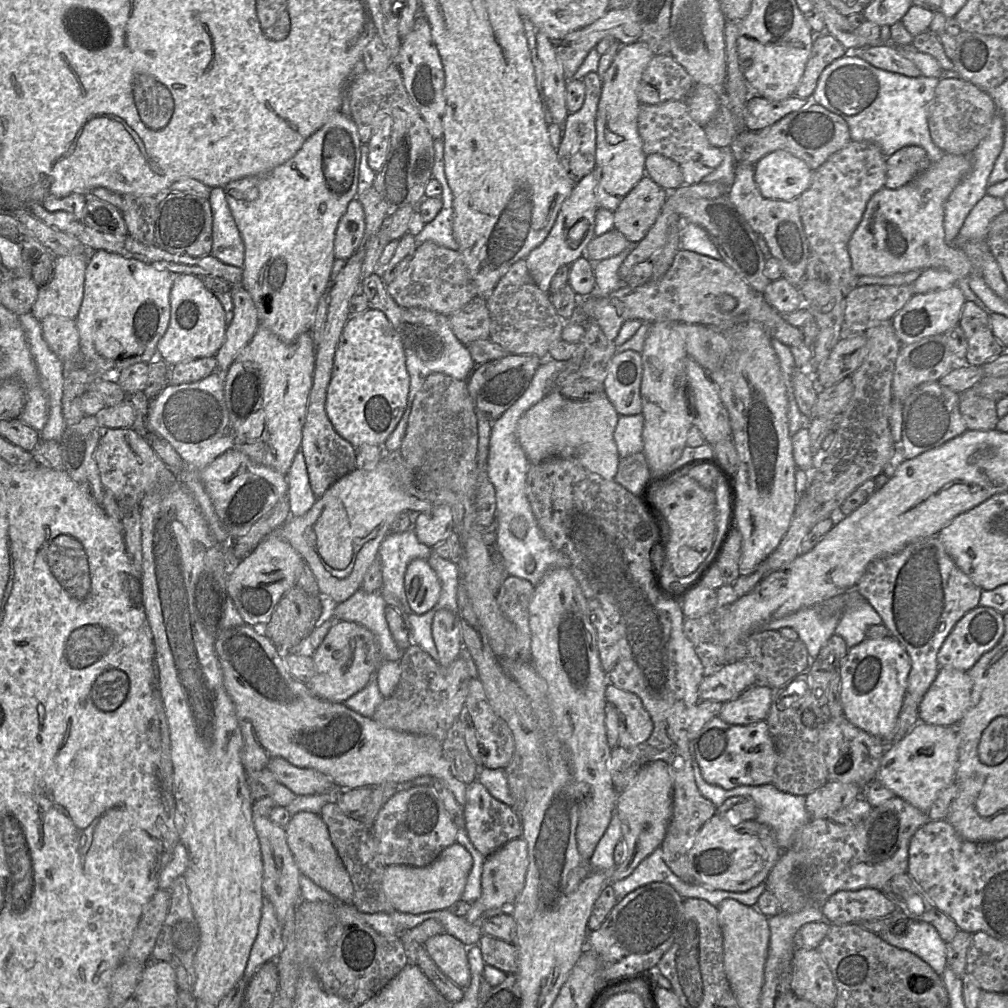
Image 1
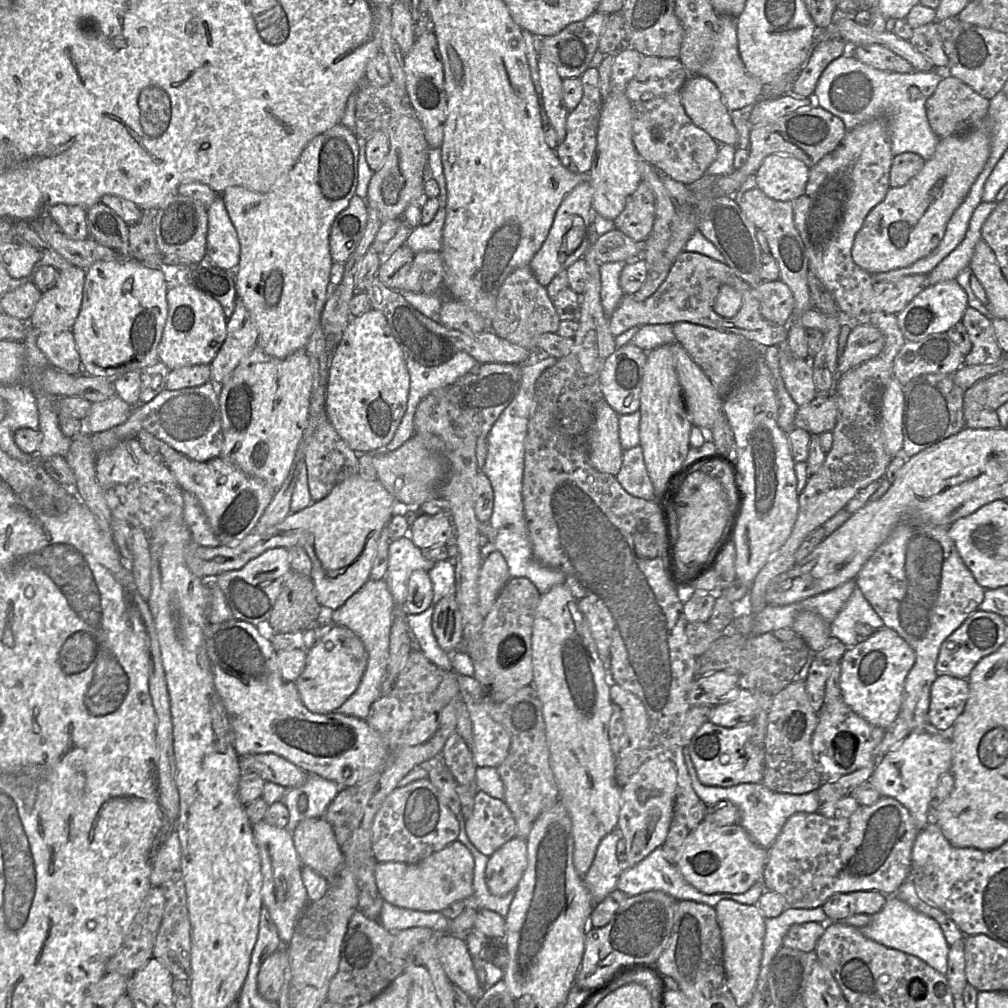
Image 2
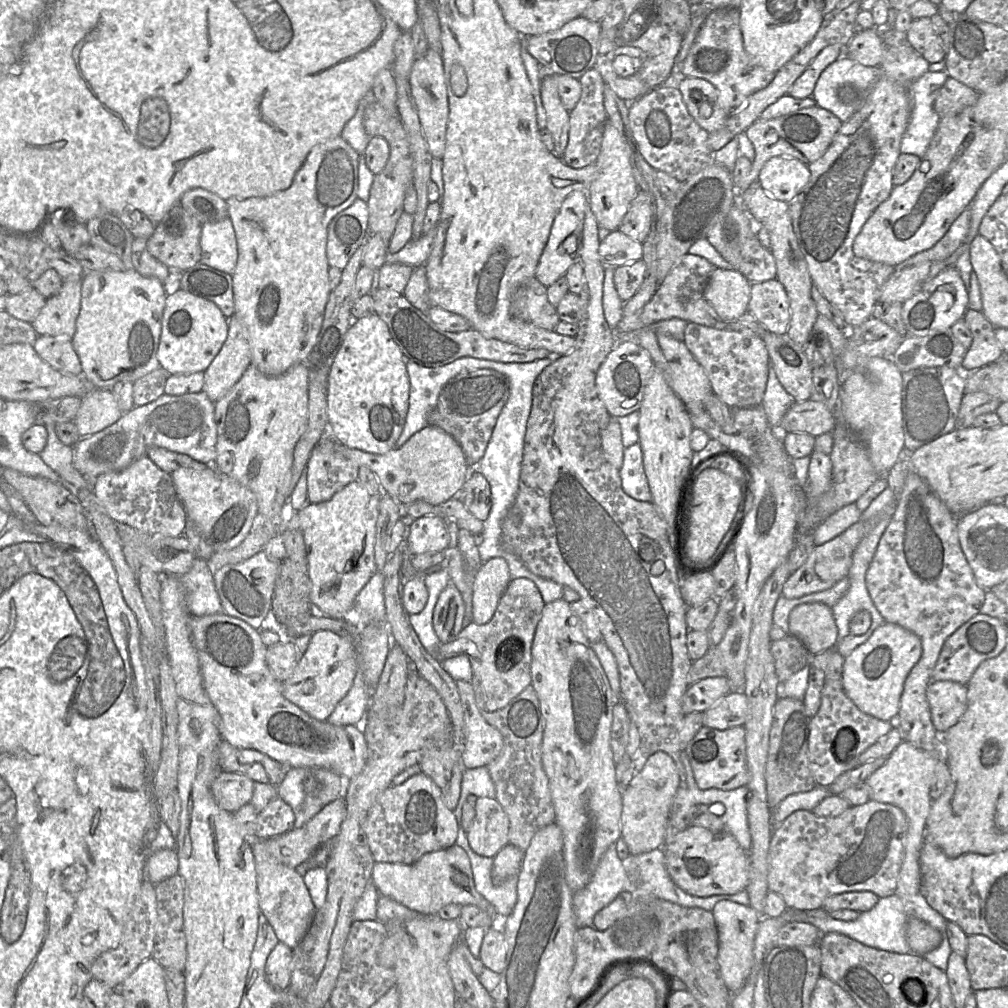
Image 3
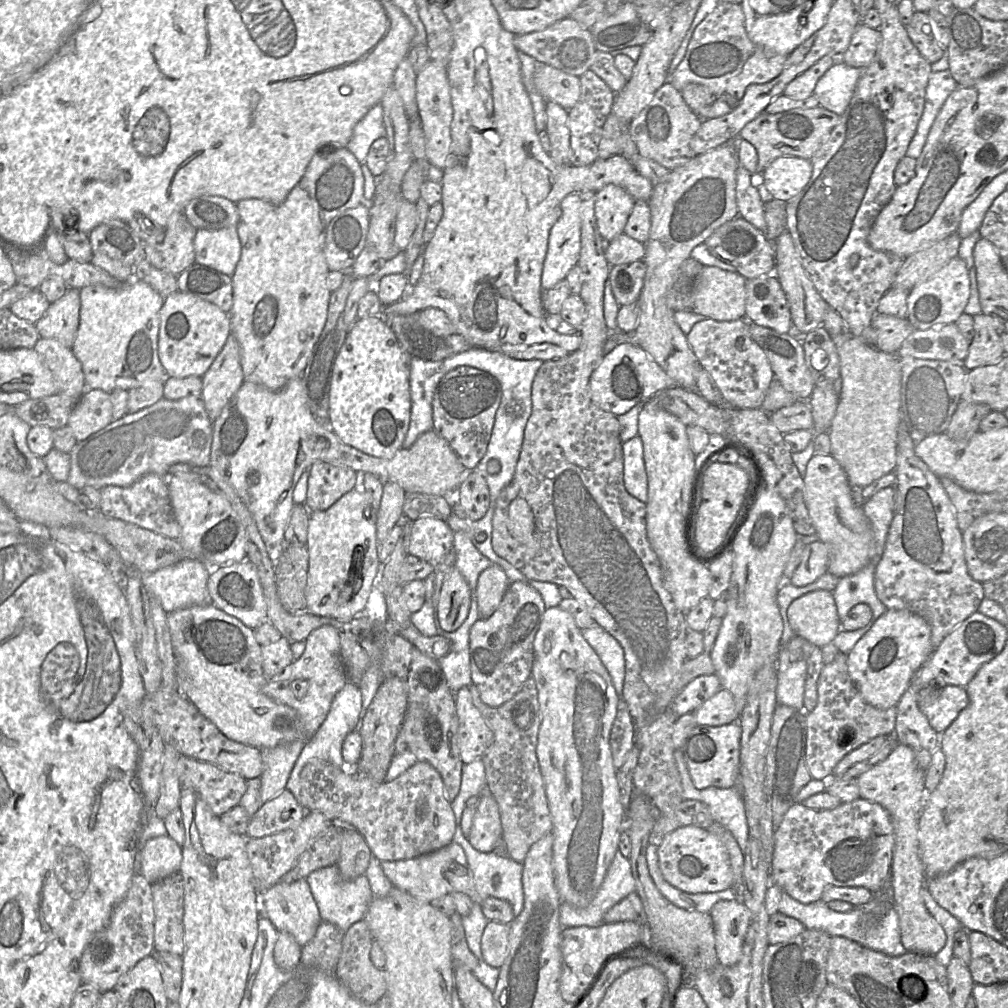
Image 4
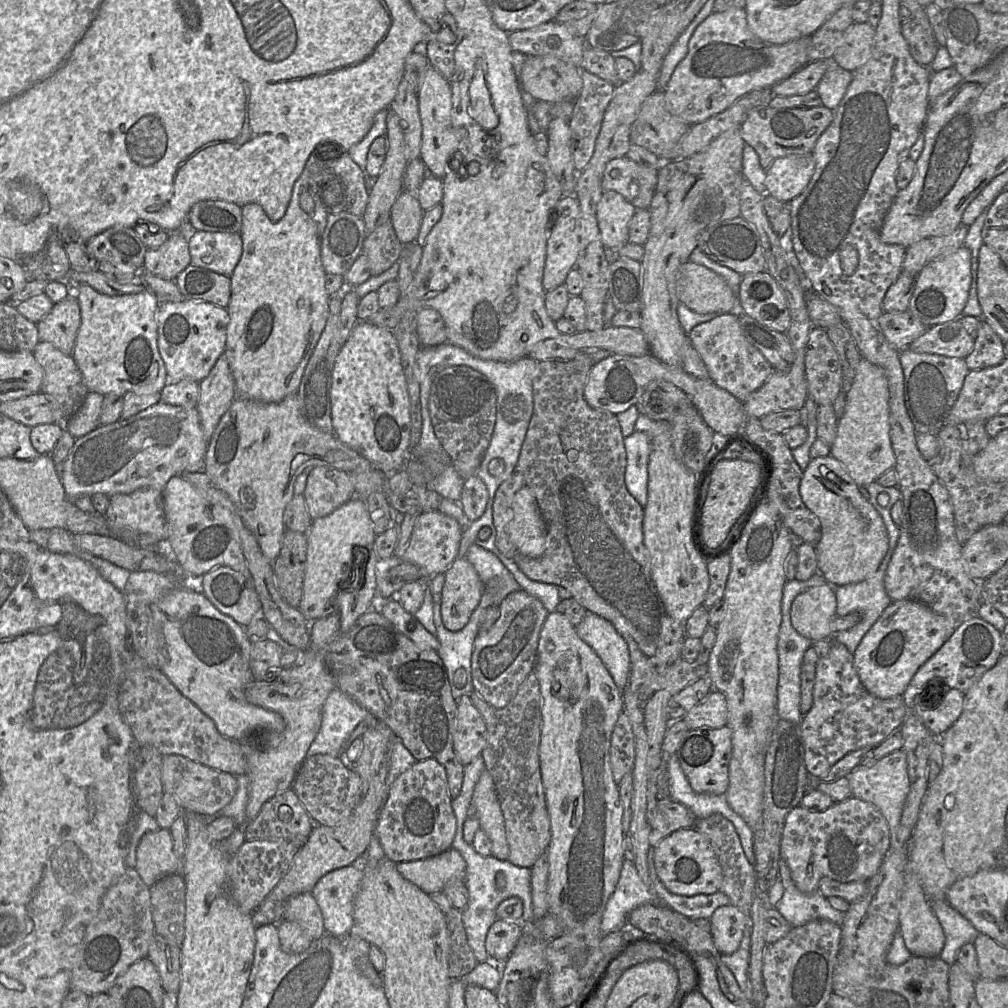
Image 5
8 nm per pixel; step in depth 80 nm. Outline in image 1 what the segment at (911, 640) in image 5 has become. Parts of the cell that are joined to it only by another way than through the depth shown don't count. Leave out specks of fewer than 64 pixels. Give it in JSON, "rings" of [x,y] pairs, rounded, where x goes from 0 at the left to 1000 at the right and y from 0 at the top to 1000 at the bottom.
{"rings":[[[886,632],[859,633],[853,639],[842,643],[832,664],[837,710],[847,720],[880,736],[890,721],[903,666],[904,654]]]}

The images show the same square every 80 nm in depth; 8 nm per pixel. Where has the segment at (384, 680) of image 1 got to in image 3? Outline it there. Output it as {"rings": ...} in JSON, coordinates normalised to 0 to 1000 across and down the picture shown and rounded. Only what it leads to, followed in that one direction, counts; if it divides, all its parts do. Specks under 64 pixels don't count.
{"rings":[[[314,626],[310,629],[306,643],[297,652],[291,668],[280,676],[280,688],[310,712],[323,715],[348,683],[355,664],[352,638],[329,626]]]}

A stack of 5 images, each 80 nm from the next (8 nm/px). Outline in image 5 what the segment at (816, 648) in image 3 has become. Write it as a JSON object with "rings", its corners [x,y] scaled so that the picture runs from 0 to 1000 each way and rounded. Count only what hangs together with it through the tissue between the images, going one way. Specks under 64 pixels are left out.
{"rings":[[[819,578],[793,589],[785,600],[784,612],[788,624],[807,637],[825,634],[823,619],[830,612],[827,582]]]}

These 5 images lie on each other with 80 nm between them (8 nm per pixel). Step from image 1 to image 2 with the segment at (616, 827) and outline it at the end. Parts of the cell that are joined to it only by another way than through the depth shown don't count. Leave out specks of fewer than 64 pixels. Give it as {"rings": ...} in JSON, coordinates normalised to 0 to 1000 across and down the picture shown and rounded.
{"rings":[[[613,819],[611,823],[597,831],[592,840],[589,853],[578,869],[589,898],[612,881],[614,869],[618,864],[617,856],[611,849],[611,838],[614,831]]]}

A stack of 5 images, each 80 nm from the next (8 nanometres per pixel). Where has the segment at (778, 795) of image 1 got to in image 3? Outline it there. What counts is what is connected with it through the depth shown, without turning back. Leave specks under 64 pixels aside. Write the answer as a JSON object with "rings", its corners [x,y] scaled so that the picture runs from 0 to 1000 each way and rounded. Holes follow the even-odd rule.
{"rings":[[[680,743],[676,745],[675,753],[680,762],[682,779],[689,797],[698,799],[716,797],[719,800],[719,807],[715,810],[719,818],[719,824],[727,828],[733,838],[739,844],[742,844],[746,835],[741,808],[742,780],[735,780],[728,784],[711,782],[695,784],[690,778]],[[811,779],[805,785],[794,786],[780,791],[766,805],[767,820],[775,818],[784,808],[791,804],[806,805],[822,788],[822,781]]]}

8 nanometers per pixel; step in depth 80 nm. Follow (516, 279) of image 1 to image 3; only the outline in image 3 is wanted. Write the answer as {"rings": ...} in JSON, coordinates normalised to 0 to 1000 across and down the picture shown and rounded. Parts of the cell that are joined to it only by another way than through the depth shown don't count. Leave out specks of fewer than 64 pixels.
{"rings":[[[532,275],[524,277],[510,289],[507,311],[513,316],[545,328],[551,327],[556,319],[552,306],[543,296],[543,285]]]}

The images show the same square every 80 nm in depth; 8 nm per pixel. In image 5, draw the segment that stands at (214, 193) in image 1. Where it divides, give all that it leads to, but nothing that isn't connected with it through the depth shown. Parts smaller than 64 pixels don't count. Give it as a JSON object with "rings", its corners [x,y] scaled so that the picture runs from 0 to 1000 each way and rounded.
{"rings":[[[194,228],[187,242],[188,262],[228,276],[240,253],[240,236],[236,230]]]}

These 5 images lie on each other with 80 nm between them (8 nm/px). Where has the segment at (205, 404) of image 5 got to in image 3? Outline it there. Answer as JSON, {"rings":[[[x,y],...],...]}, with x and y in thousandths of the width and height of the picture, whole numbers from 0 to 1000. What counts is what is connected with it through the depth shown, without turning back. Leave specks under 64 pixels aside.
{"rings":[[[234,313],[226,315],[226,333],[202,369],[201,388],[214,400],[238,377],[249,362],[249,345],[244,324]]]}

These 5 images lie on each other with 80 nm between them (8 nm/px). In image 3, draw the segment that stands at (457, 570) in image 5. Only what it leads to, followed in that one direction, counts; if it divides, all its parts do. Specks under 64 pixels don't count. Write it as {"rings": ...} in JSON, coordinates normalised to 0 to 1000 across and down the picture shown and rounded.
{"rings":[[[446,578],[436,590],[430,606],[430,623],[438,638],[451,636],[459,624],[461,597]]]}

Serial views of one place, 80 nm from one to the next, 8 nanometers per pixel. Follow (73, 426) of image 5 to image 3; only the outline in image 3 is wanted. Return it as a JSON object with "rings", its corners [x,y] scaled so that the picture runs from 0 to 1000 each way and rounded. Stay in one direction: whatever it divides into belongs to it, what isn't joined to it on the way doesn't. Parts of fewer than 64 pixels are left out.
{"rings":[[[92,386],[81,394],[73,420],[80,435],[88,434],[116,419],[122,410],[110,387]]]}

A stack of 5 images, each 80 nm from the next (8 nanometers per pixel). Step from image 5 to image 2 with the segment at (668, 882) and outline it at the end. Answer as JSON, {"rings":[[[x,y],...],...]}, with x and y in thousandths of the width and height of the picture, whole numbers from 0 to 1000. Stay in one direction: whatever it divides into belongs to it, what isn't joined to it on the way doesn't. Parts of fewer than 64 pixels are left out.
{"rings":[[[697,813],[680,832],[674,845],[672,860],[680,873],[698,887],[736,887],[752,874],[757,874],[762,843],[751,837],[733,817],[711,819]]]}

